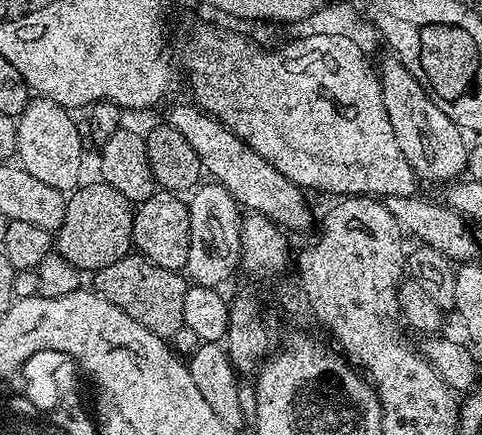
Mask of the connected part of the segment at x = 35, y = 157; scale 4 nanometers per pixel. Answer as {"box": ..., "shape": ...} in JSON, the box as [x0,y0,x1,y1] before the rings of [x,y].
{"box":[16,96,84,192],"shape":[[[41,96],[31,97],[27,102],[24,112],[18,115],[16,121],[18,124],[18,152],[17,161],[23,170],[26,170],[32,176],[36,176],[36,180],[49,184],[50,187],[56,188],[63,192],[70,192],[79,185],[78,173],[82,170],[82,138],[84,142],[84,134],[78,131],[78,126],[74,123],[74,118],[67,107],[56,104],[52,100]]]}

